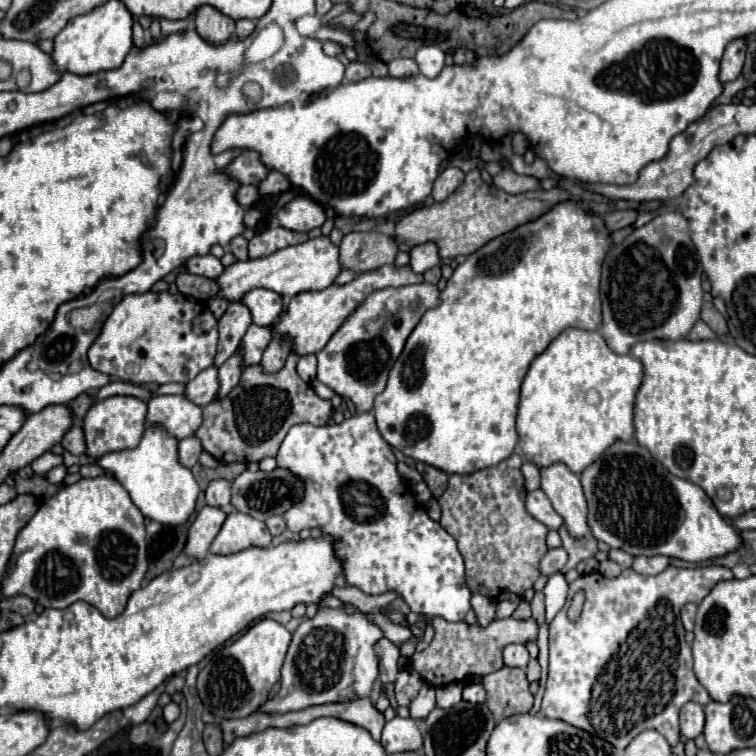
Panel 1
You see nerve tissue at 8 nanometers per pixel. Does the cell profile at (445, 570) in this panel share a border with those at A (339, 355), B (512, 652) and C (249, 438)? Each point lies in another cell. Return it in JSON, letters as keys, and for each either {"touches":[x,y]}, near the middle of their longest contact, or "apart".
{"A":{"touches":[363,411]},"B":"apart","C":{"touches":[292,426]}}

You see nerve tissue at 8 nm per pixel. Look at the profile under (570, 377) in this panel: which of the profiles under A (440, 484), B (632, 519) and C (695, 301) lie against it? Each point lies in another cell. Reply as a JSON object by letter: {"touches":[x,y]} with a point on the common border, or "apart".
{"A":"apart","B":{"touches":[602,452]},"C":{"touches":[609,346]}}

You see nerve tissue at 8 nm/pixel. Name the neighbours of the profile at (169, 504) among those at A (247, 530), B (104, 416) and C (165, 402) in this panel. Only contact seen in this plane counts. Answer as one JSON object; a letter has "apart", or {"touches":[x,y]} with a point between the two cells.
{"A":"apart","B":{"touches":[125,448]},"C":{"touches":[165,429]}}

